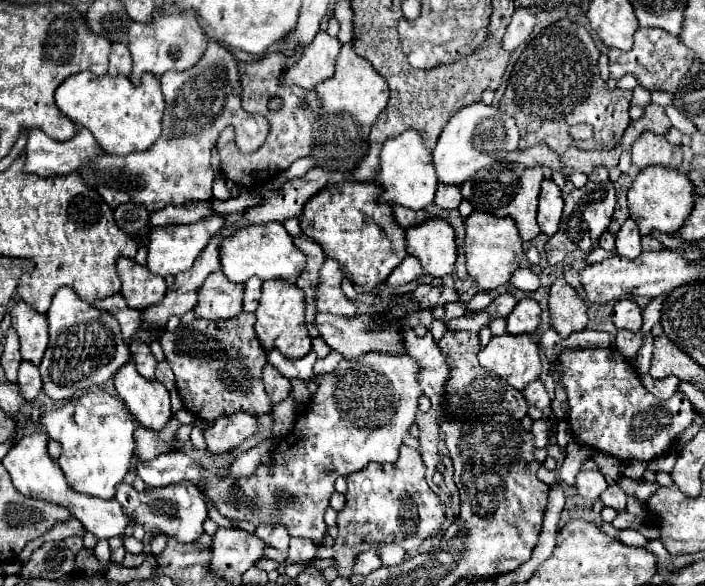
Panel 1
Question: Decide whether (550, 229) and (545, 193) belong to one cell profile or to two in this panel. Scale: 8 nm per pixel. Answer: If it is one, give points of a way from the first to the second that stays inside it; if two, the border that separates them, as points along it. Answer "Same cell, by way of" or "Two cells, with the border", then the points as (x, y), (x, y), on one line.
Same cell, by way of (553, 210)

